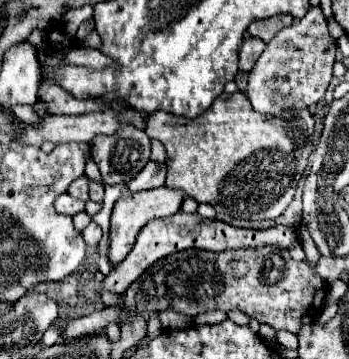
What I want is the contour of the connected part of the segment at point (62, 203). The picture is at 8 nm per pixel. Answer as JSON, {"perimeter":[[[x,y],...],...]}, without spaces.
{"perimeter":[[[62,193],[56,201],[54,201],[54,207],[58,213],[62,215],[76,215],[80,211],[84,211],[84,203],[82,201],[74,201],[74,197],[70,197],[68,193]]]}

